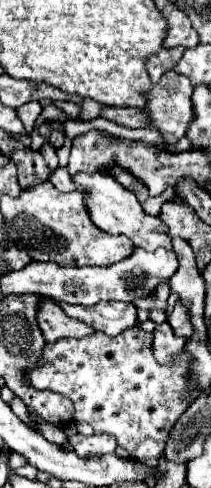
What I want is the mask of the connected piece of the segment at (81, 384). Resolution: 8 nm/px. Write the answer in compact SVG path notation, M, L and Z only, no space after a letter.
M135 325L117 337L95 333L91 339L47 343L37 369L29 371L29 383L35 389L49 389L69 397L75 407L75 423L85 421L95 433L113 435L117 445L129 451L129 457L155 467L175 419L191 405L187 395L191 391L189 363L193 357L181 351L177 361L159 365L153 357L151 341L153 333Z

